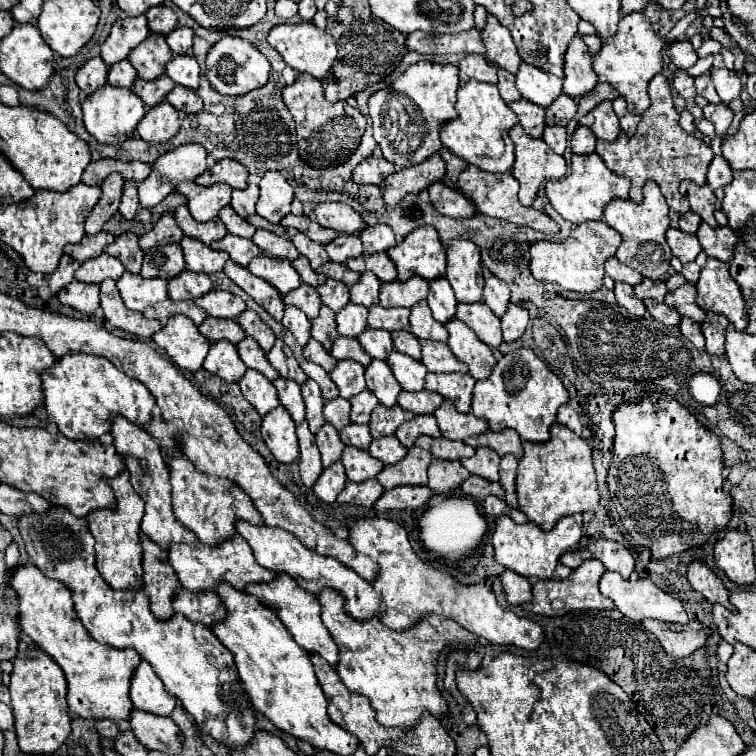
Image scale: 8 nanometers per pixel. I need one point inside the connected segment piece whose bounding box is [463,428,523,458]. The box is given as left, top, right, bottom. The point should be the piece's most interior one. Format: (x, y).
(507, 441)

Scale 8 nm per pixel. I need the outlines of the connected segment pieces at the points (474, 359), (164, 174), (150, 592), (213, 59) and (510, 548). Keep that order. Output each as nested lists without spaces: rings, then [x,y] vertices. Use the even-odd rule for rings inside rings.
[[[451,320],[451,324],[447,324],[447,332],[449,332],[449,340],[447,346],[451,348],[451,352],[469,366],[469,374],[475,380],[485,380],[491,370],[495,368],[495,356],[493,352],[487,348],[487,344],[483,344],[473,332],[471,328],[467,328],[461,320]]]
[[[185,144],[171,154],[159,156],[151,166],[151,174],[139,182],[139,200],[143,208],[155,208],[165,196],[169,196],[179,182],[195,180],[207,170],[207,152],[199,144]]]
[[[141,536],[141,546],[143,546],[145,592],[151,600],[151,612],[159,620],[167,620],[175,614],[171,602],[177,596],[181,582],[169,564],[167,552],[163,552],[157,544],[151,544],[147,536]]]
[[[225,36],[221,38],[217,44],[211,46],[209,54],[207,54],[207,80],[209,84],[221,92],[223,96],[241,96],[247,94],[255,88],[261,88],[267,84],[269,78],[269,62],[267,58],[253,48],[247,40],[243,38],[233,38],[233,36]]]
[[[501,516],[495,522],[491,544],[493,544],[495,560],[501,566],[505,566],[505,568],[509,568],[509,570],[513,570],[525,578],[535,576],[541,580],[549,580],[549,578],[555,578],[555,566],[559,564],[559,556],[563,552],[567,552],[571,546],[575,546],[579,542],[579,538],[581,538],[581,528],[573,516],[563,516],[555,524],[555,528],[549,532],[543,532],[533,522],[519,526],[513,520],[509,520],[507,516]]]

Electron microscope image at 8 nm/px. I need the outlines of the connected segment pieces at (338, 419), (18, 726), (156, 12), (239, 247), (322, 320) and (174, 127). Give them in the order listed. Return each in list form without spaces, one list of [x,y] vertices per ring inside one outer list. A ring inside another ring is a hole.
[[[335,398],[335,400],[325,402],[325,406],[323,406],[323,418],[329,424],[333,424],[337,430],[341,430],[341,428],[345,428],[345,424],[349,424],[349,410],[351,410],[349,400]]]
[[[33,650],[27,658],[15,658],[9,694],[19,748],[25,754],[53,754],[71,732],[71,720],[67,716],[65,702],[67,682],[63,670],[43,650]]]
[[[155,6],[147,10],[147,22],[149,22],[149,30],[161,36],[167,36],[169,32],[173,32],[177,28],[177,14],[167,8],[167,6]]]
[[[227,234],[219,242],[213,242],[211,248],[227,252],[231,256],[231,260],[235,260],[241,266],[247,266],[251,262],[251,258],[255,258],[255,256],[261,254],[261,250],[251,240],[241,238],[241,236],[231,236],[231,234]]]
[[[321,306],[321,314],[311,324],[311,338],[319,340],[325,350],[329,350],[337,338],[337,324],[335,324],[335,312],[331,312],[327,306]]]
[[[167,102],[157,104],[147,110],[137,132],[145,142],[169,142],[179,132],[179,114]]]

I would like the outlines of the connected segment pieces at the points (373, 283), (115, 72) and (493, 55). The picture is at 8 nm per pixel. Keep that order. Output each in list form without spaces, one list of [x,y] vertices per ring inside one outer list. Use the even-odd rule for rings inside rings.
[[[363,272],[361,280],[351,286],[351,302],[371,308],[379,304],[379,286],[381,282],[377,280],[377,276],[373,272]]]
[[[121,60],[119,64],[113,64],[109,68],[109,84],[111,86],[121,86],[121,88],[131,88],[137,78],[135,68],[127,60]]]
[[[491,14],[487,16],[487,26],[481,30],[481,40],[487,48],[485,58],[497,64],[499,68],[505,68],[511,74],[517,74],[517,68],[521,64],[521,58],[517,54],[517,46],[509,34],[507,28],[503,28]]]

